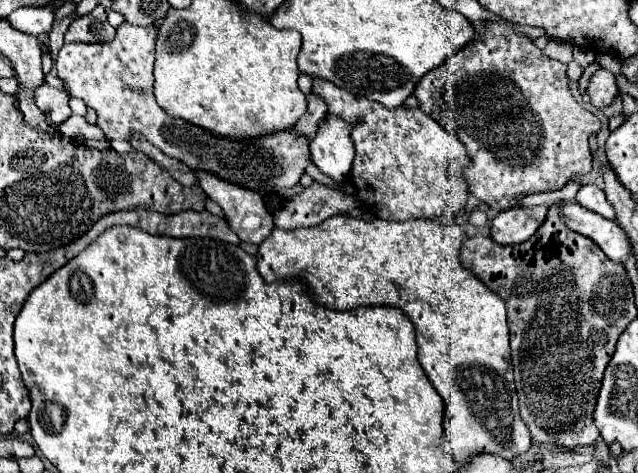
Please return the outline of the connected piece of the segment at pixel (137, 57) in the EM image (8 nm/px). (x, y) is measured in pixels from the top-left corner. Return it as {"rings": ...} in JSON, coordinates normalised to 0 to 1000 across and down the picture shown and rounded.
{"rings":[[[191,49],[182,61],[179,87],[172,91],[97,95],[88,121],[88,150],[91,167],[100,175],[100,192],[110,205],[129,209],[141,230],[150,235],[154,264],[172,298],[201,298],[207,281],[219,281],[241,311],[248,311],[266,332],[282,336],[298,357],[317,353],[317,362],[335,362],[335,370],[348,370],[348,378],[361,378],[364,387],[392,395],[411,412],[439,395],[467,391],[486,340],[483,298],[476,290],[448,277],[389,298],[342,294],[326,277],[317,277],[313,268],[301,268],[285,252],[260,243],[260,235],[245,222],[245,209],[238,201],[245,74],[248,61],[238,53],[213,57]]]}

